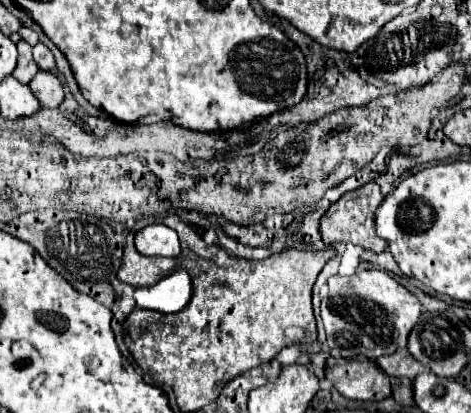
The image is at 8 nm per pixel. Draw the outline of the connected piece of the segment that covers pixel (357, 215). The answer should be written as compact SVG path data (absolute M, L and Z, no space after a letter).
M369 182L357 190L351 190L349 194L341 196L341 200L337 200L321 218L319 232L321 232L323 242L327 246L333 246L335 242L345 242L345 244L351 242L365 250L383 252L387 248L387 242L377 238L377 234L373 230L373 216L375 216L375 210L381 204L381 200L383 200L383 194L379 192L379 186L375 182Z

